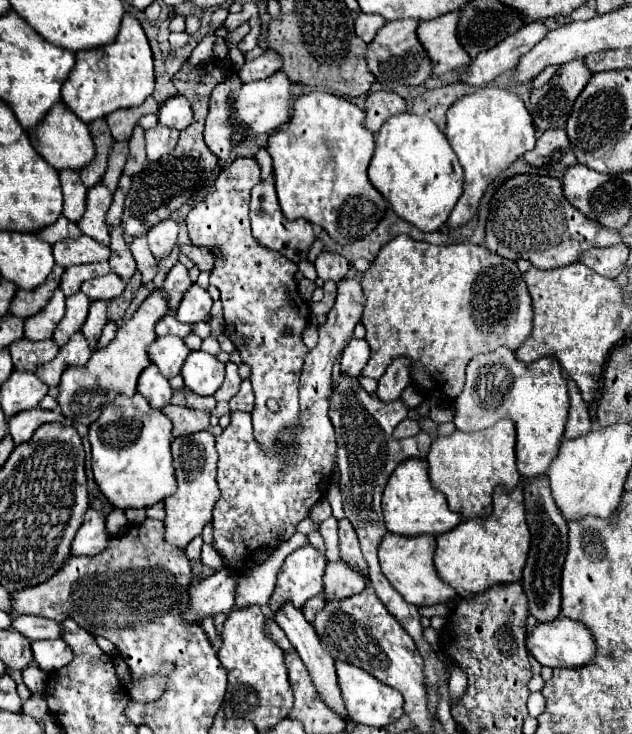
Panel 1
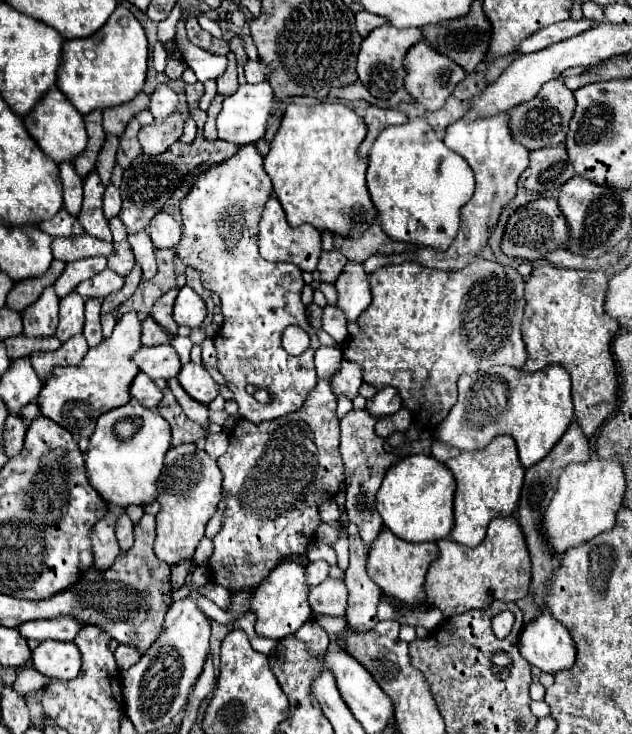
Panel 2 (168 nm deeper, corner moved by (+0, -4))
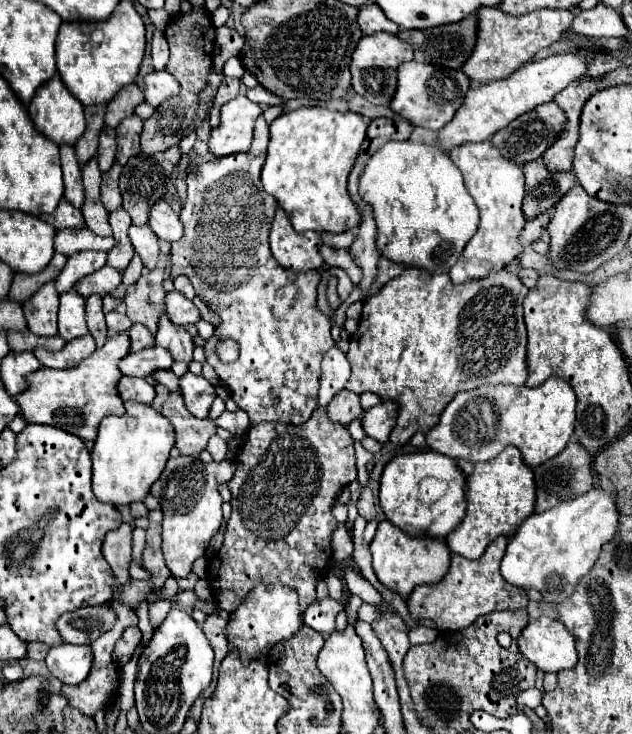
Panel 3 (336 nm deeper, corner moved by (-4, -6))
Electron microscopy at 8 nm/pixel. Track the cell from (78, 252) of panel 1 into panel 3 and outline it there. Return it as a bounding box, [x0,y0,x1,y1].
[54,228,114,256]

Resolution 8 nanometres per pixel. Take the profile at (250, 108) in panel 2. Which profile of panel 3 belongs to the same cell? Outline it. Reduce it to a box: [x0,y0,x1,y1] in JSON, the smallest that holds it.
[208,96,262,158]

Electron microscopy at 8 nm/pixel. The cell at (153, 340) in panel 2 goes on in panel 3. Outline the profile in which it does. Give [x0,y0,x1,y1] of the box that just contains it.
[126,324,154,352]

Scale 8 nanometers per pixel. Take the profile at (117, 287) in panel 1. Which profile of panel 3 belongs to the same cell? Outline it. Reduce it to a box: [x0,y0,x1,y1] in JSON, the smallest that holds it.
[76,266,122,298]

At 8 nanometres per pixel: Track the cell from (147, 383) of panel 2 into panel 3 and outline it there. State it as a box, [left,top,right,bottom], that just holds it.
[118,376,154,404]

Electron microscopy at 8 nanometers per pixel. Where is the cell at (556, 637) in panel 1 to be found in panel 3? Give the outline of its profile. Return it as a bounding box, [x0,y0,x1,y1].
[520,616,576,672]

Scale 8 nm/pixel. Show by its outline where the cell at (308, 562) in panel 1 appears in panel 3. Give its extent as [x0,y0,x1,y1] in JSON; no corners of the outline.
[226,586,302,662]

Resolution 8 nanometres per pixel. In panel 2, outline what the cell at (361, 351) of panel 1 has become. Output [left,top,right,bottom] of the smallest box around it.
[332,360,362,400]

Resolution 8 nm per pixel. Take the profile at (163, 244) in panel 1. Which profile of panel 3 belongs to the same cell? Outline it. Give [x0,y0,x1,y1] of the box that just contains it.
[148,200,182,242]

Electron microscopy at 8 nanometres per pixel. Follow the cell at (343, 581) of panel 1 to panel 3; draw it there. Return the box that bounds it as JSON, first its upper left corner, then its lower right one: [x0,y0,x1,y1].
[304,598,344,634]

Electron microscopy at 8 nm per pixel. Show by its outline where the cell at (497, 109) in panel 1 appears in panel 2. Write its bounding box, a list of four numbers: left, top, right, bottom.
[364,112,530,272]

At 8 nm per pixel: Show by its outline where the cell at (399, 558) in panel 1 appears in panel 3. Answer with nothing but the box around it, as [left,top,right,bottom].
[370,520,452,598]

